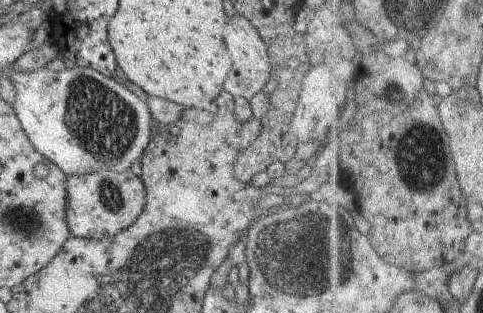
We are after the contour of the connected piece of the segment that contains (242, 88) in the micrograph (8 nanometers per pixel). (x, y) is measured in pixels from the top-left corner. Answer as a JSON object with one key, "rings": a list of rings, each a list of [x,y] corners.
{"rings":[[[235,18],[231,22],[231,26],[233,26],[233,32],[231,32],[231,38],[229,38],[231,44],[227,42],[227,48],[229,48],[229,54],[231,55],[232,66],[223,83],[223,90],[229,91],[232,96],[243,97],[250,102],[270,80],[271,62],[266,45],[258,30],[249,20]]]}

